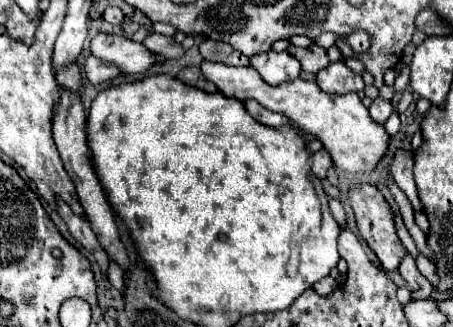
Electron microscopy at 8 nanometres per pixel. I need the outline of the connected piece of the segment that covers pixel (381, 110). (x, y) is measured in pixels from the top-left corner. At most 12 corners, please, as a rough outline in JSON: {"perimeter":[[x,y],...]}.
{"perimeter":[[374,98],[370,116],[384,124],[392,114],[392,102]]}

